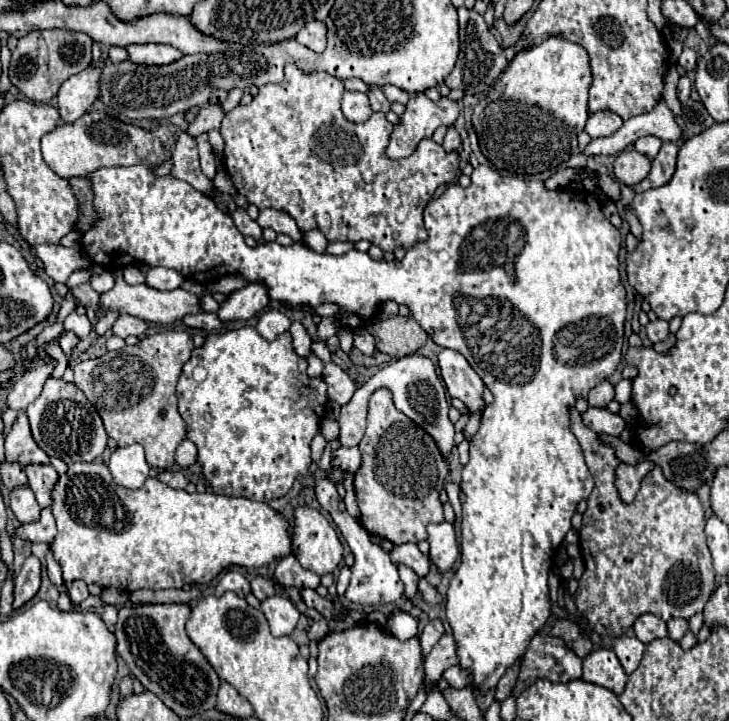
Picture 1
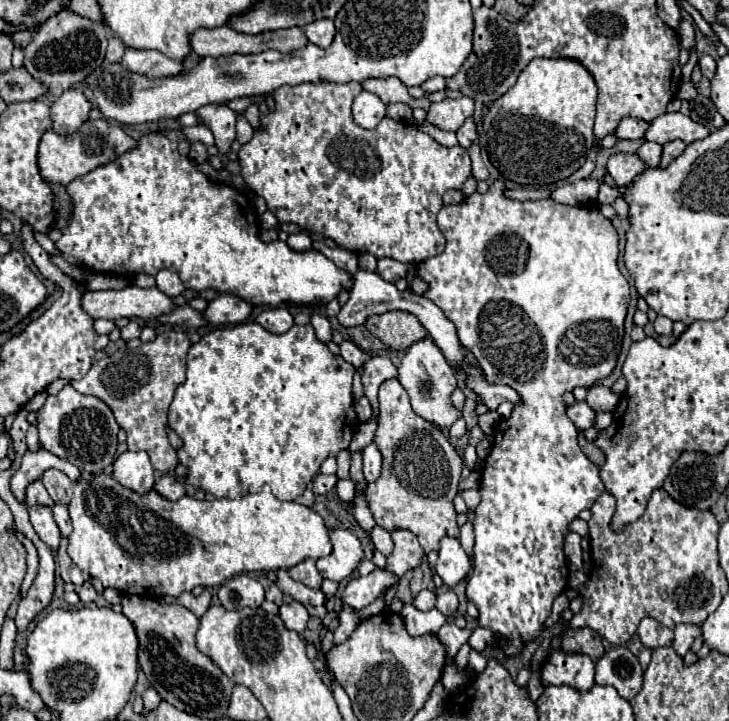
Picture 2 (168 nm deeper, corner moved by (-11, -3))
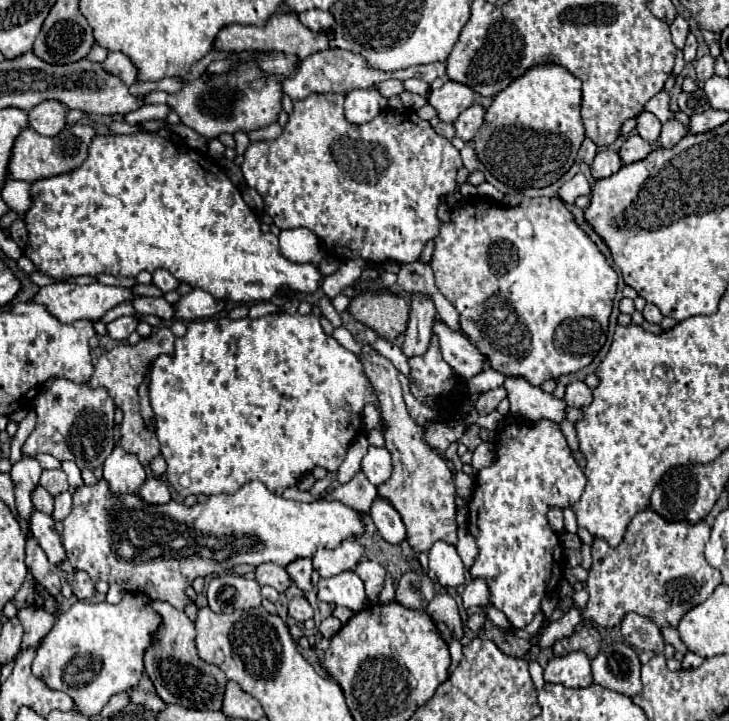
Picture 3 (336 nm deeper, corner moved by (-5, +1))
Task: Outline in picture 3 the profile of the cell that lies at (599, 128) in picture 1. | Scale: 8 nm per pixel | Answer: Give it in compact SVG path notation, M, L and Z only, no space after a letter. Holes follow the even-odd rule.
M642 112L642 114L638 114L636 130L638 130L638 134L640 134L648 144L658 144L662 124L658 122L658 118L656 118L654 114L650 114L650 112Z

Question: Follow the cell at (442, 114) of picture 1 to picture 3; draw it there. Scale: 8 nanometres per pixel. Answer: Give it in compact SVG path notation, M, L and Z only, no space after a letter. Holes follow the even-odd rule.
M448 80L442 88L432 90L432 96L428 102L436 108L440 120L454 122L460 112L464 112L474 104L474 92L466 84Z

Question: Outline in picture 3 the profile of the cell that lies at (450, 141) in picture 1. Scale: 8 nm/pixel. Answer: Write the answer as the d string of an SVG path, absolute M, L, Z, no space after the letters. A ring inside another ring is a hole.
M472 104L468 110L464 110L464 112L458 116L458 120L454 122L454 126L456 126L456 136L462 138L464 142L472 140L472 138L476 136L478 128L480 128L482 122L484 122L484 112L486 112L486 110L484 110L480 104Z

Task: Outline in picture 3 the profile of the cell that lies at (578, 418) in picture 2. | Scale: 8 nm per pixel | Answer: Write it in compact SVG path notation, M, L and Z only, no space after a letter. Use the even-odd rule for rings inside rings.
M506 378L504 388L508 390L508 400L510 400L510 412L514 418L524 420L524 422L538 422L542 418L552 420L552 422L562 422L564 420L564 408L562 400L554 398L552 394L546 394L538 386L530 386L522 378Z

